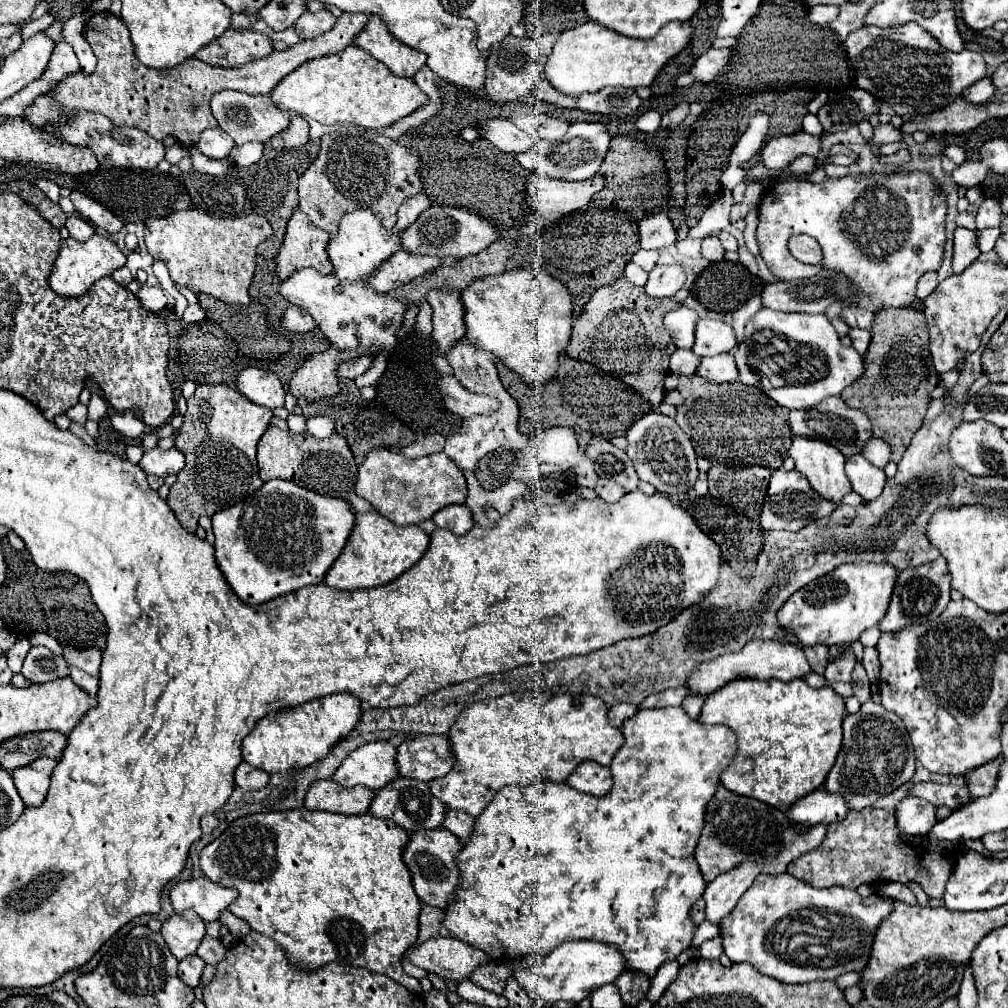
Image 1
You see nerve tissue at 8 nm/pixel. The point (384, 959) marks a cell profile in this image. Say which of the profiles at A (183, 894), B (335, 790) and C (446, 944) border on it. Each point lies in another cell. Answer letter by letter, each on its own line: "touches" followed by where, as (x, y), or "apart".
A: touches (223, 886)
B: touches (333, 812)
C: touches (408, 949)

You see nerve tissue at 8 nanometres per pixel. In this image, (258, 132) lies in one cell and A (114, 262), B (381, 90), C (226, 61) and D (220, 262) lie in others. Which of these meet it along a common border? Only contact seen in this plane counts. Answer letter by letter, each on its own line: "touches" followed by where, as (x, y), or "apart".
A: apart
B: touches (283, 110)
C: apart
D: apart

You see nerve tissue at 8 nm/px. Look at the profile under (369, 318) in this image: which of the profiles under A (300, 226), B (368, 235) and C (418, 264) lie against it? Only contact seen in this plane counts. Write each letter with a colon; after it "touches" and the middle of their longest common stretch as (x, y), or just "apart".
A: touches (309, 268)
B: touches (348, 281)
C: touches (375, 289)

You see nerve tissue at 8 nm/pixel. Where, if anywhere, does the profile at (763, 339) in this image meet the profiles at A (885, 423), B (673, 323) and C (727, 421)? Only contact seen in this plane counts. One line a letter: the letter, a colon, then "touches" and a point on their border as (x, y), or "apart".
A: touches (858, 378)
B: apart
C: touches (764, 393)

